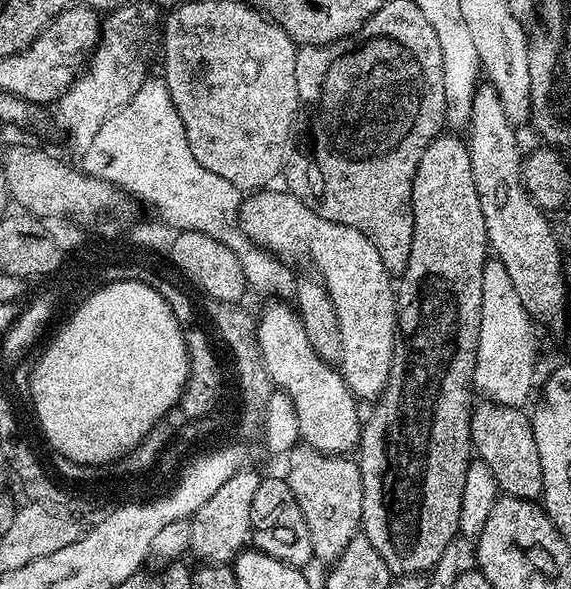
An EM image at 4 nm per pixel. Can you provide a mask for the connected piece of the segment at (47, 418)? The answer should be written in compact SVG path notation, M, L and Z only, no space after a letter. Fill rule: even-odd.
M145 279L116 281L105 285L91 294L86 301L79 304L74 310L76 311L67 319L66 326L51 339L50 346L42 353L42 358L32 365L30 401L37 420L37 428L40 430L41 436L44 438L47 446L77 464L106 467L111 463L117 463L126 454L137 448L144 437L152 431L154 425L162 421L170 409L177 406L179 399L182 398L182 392L186 386L188 371L190 370L185 335L180 323L176 319L176 315L170 310L164 297L160 295L160 291L153 289Z

